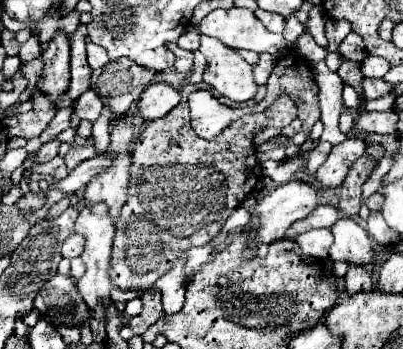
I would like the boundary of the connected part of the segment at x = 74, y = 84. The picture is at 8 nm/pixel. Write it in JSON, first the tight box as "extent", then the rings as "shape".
{"extent":[69,23,91,101],"shape":[[[81,23],[77,31],[71,33],[69,43],[71,43],[71,85],[69,85],[69,97],[75,101],[81,93],[89,89],[89,77],[91,77],[91,67],[87,63],[85,55],[85,37],[87,29]]]}

